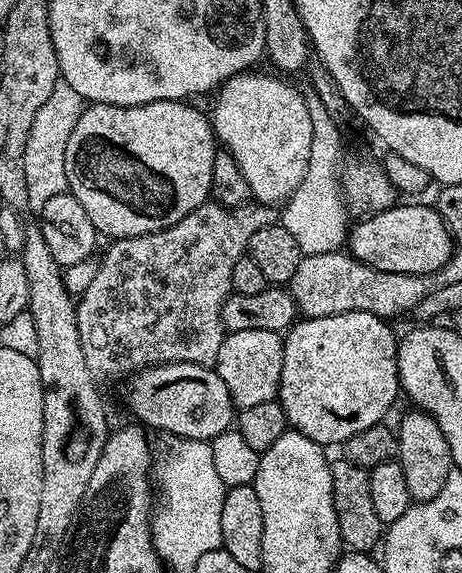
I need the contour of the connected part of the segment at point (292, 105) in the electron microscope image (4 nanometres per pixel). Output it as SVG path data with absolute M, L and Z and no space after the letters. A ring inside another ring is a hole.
M248 71L231 77L214 94L215 106L209 109L209 120L215 131L218 144L241 167L245 183L249 183L252 198L258 204L268 207L286 202L294 192L309 164L309 149L312 146L312 120L309 115L308 98L298 93L282 76L270 77L267 73Z

